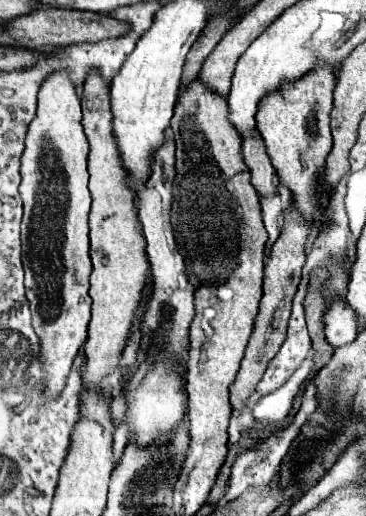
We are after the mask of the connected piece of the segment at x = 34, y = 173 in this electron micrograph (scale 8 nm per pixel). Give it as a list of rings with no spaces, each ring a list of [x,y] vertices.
[[[66,70],[52,72],[40,86],[38,92],[38,110],[34,120],[28,126],[24,152],[20,158],[20,198],[24,202],[22,218],[22,264],[26,278],[26,298],[30,300],[32,326],[40,336],[42,346],[42,370],[48,394],[56,396],[70,374],[70,366],[80,346],[86,340],[86,330],[90,322],[90,296],[88,296],[88,276],[92,270],[88,258],[88,210],[90,210],[90,192],[88,192],[88,142],[82,130],[82,112],[80,100],[74,84],[68,78]]]

